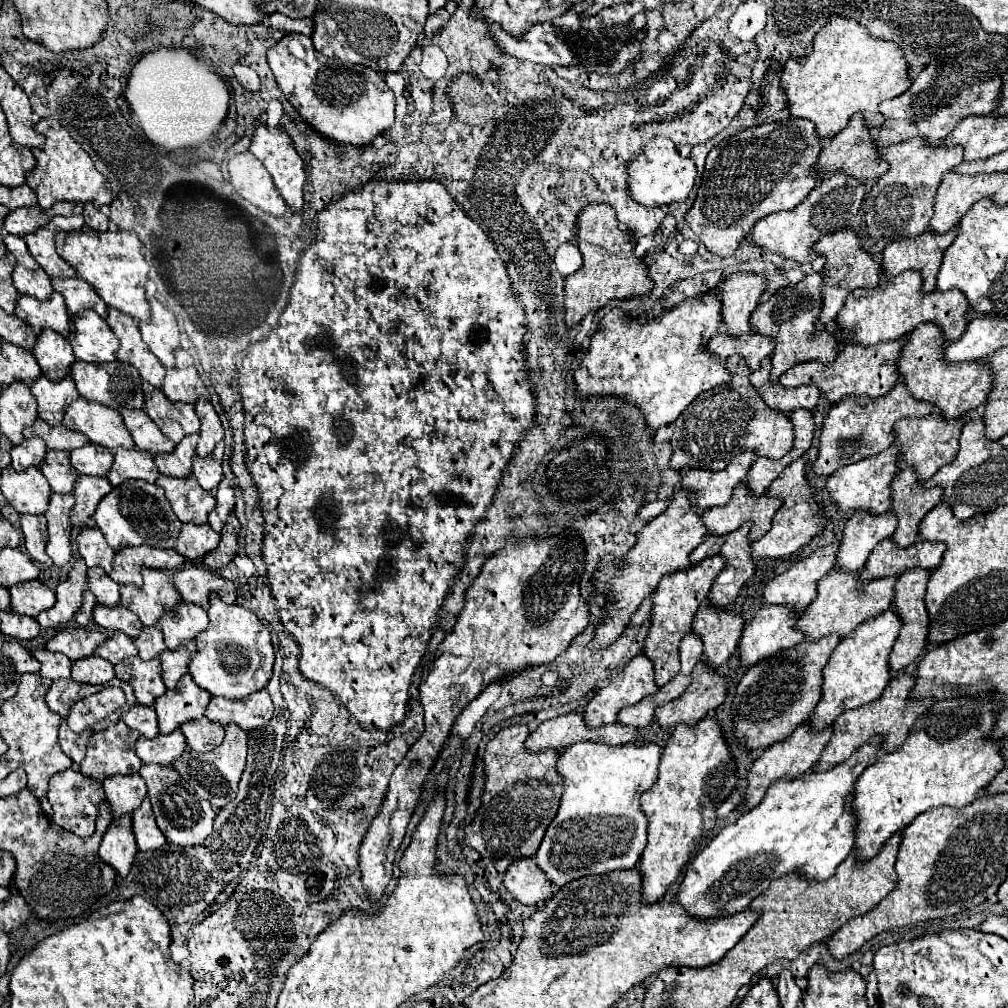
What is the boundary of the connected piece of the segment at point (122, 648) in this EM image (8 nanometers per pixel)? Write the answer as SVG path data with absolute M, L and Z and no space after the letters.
M108 630L106 632L106 638L98 648L96 648L96 654L106 658L108 662L112 664L118 664L120 660L124 658L130 658L130 656L136 656L136 646L132 642L130 636L126 636L124 632L120 630Z

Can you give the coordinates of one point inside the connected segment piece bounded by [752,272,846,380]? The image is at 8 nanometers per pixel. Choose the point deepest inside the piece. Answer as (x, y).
(790, 316)

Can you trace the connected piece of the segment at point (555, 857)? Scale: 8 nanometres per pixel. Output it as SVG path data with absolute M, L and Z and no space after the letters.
M590 740L562 752L558 760L564 776L562 802L534 856L554 886L562 888L588 874L628 870L640 862L648 842L648 820L640 808L640 794L658 780L660 754L658 744L608 746Z

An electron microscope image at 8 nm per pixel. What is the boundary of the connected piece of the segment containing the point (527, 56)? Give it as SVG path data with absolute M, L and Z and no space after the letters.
M537 23L524 34L514 36L496 24L488 26L488 36L498 44L500 52L512 58L544 64L544 66L570 66L572 46L564 38L552 34L552 23Z

